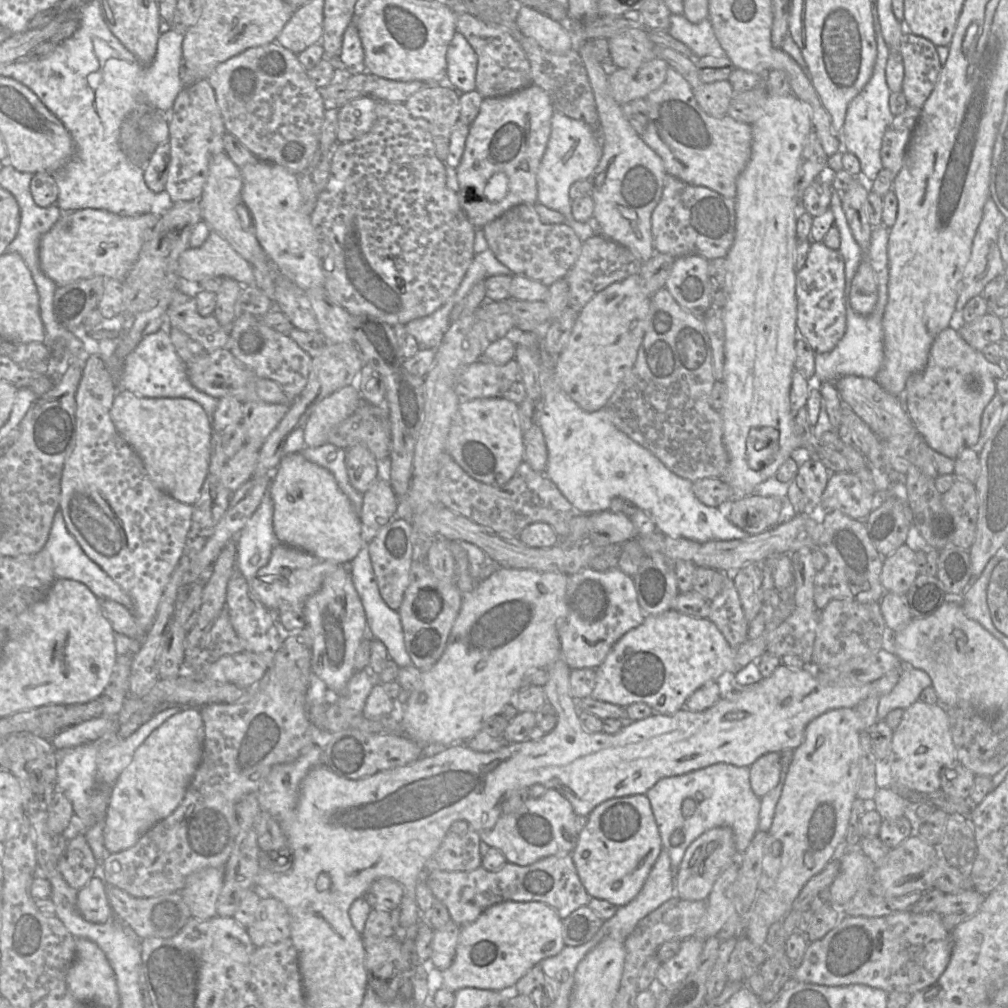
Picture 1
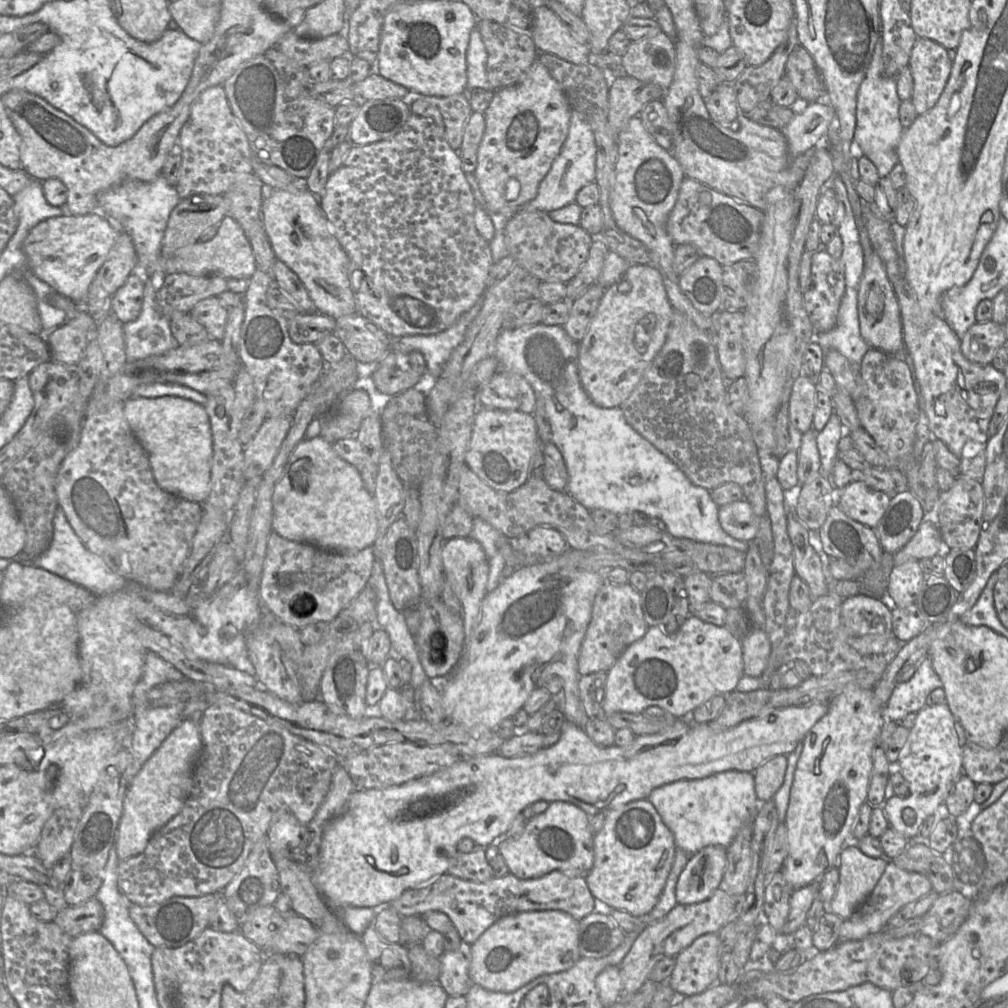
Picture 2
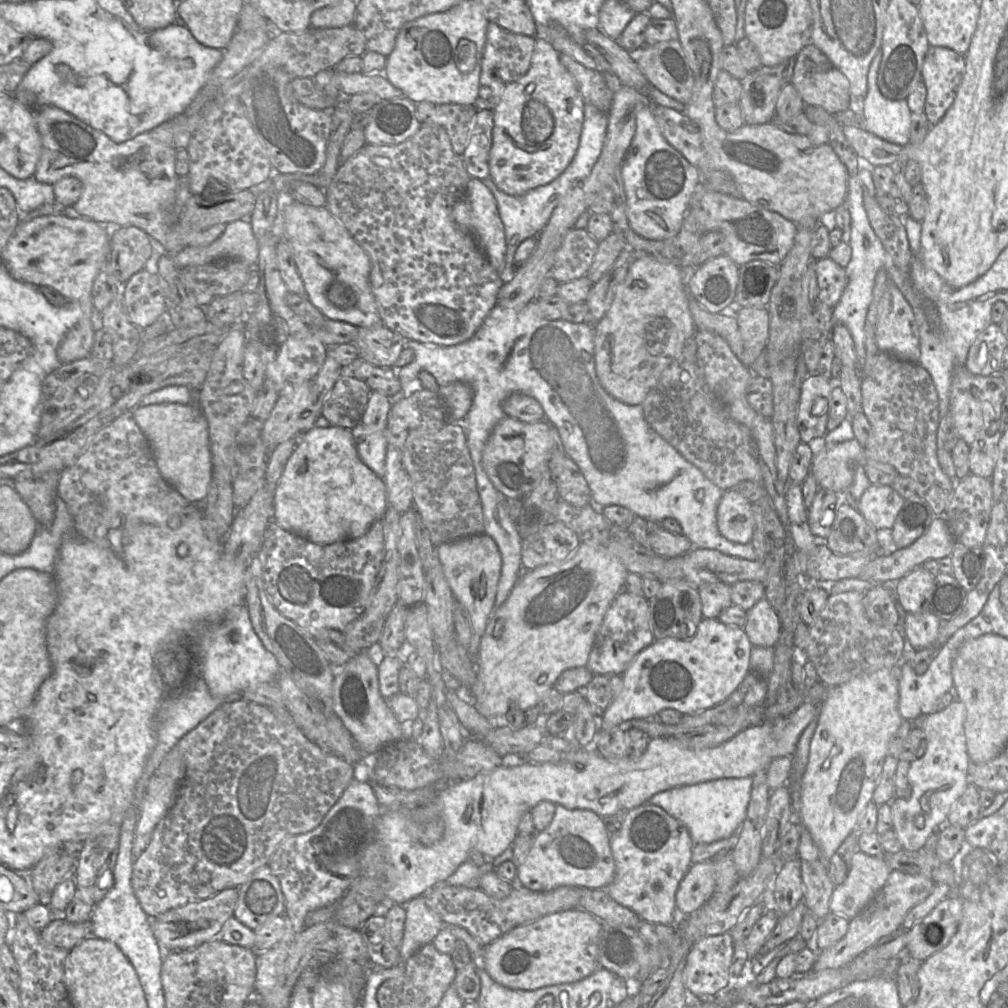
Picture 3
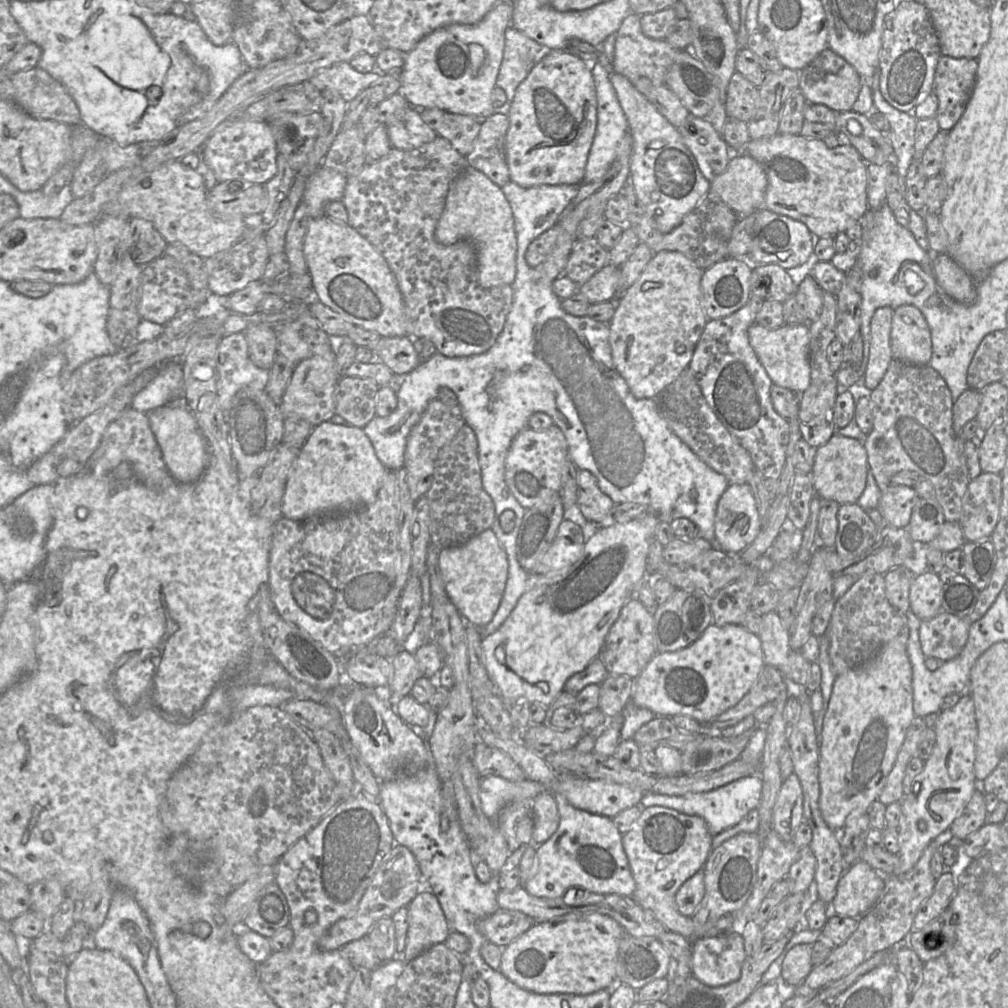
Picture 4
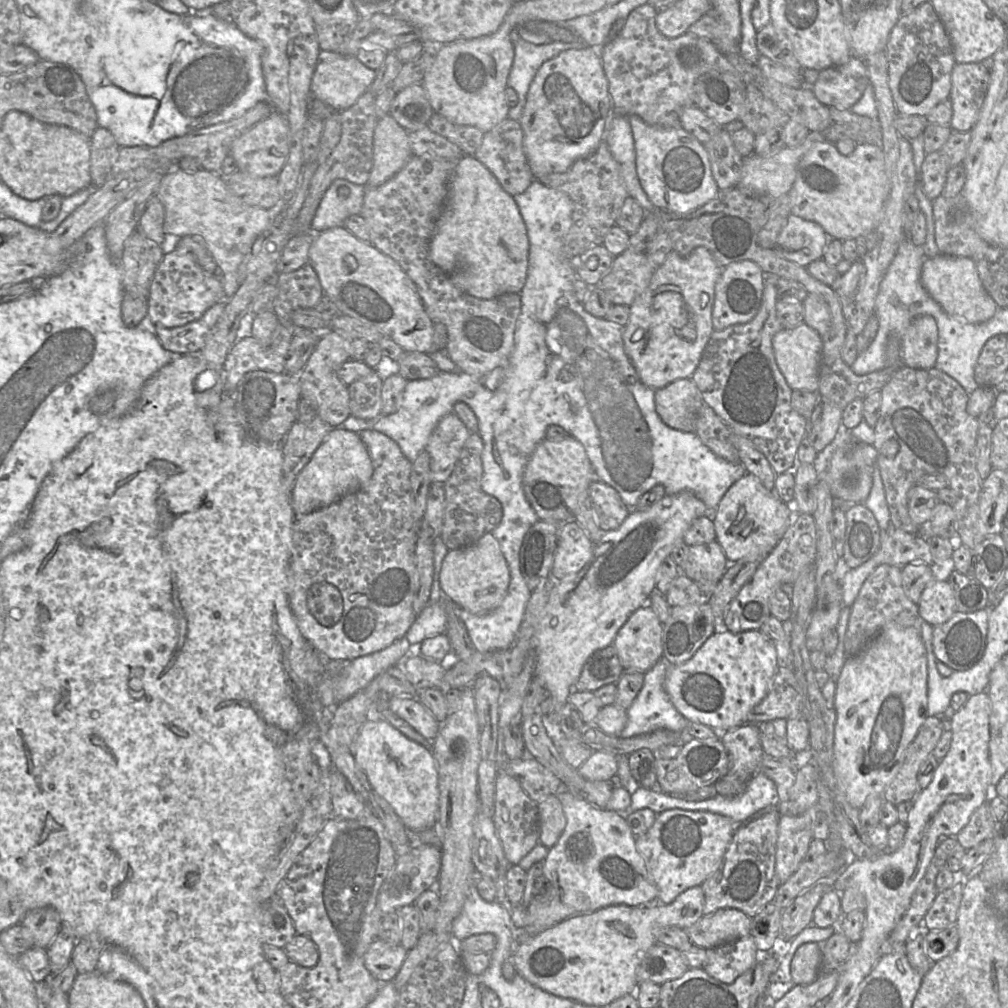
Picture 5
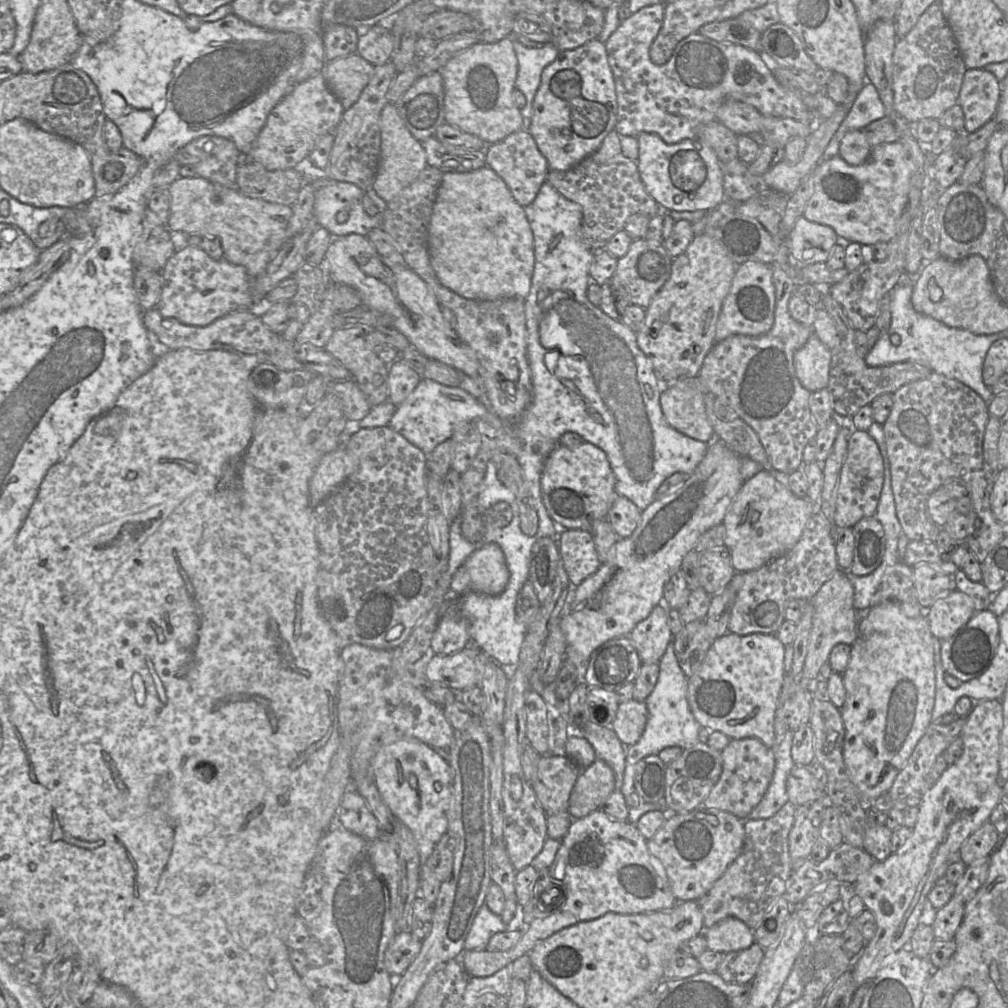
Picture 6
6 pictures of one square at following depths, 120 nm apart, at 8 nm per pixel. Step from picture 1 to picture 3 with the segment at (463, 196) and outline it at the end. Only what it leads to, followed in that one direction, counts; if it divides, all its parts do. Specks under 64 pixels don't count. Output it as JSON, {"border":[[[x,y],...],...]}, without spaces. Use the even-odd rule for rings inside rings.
{"border":[[[536,39],[536,44],[531,58],[531,66],[528,72],[519,80],[506,84],[499,104],[495,107],[493,114],[492,147],[489,152],[490,178],[497,188],[510,196],[520,196],[534,188],[544,186],[556,179],[571,163],[578,149],[583,120],[585,103],[580,90],[572,77],[560,61],[560,54],[545,39]]]}

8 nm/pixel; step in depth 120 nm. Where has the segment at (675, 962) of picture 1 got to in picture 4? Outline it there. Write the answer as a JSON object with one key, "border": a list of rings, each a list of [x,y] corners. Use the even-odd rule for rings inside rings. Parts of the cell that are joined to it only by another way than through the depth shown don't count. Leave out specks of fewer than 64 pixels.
{"border":[[[737,929],[704,936],[692,944],[691,975],[710,987],[736,981],[746,960],[743,937]]]}

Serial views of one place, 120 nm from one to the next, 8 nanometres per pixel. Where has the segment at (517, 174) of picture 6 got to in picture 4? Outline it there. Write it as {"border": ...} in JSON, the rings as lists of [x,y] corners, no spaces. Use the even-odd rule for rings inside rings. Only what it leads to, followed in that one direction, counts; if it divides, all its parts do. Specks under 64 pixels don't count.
{"border":[[[494,113],[483,119],[474,147],[465,156],[468,166],[485,174],[499,187],[510,181],[505,153],[508,128],[507,115]]]}

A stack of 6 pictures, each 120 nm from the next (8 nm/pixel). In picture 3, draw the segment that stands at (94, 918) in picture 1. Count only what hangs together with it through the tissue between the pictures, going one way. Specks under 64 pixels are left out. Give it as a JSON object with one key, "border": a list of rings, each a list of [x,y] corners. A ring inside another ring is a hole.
{"border":[[[64,914],[56,915],[39,932],[45,943],[71,951],[82,939],[90,935],[90,920],[84,923],[70,923]]]}

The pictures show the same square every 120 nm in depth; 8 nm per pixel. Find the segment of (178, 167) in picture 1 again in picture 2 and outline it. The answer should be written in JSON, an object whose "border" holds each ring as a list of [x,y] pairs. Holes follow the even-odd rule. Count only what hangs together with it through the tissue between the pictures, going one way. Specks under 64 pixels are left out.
{"border":[[[223,86],[207,88],[193,102],[178,143],[182,148],[182,161],[175,188],[181,199],[193,194],[224,194],[236,182],[237,175],[253,173],[248,139],[230,109]]]}

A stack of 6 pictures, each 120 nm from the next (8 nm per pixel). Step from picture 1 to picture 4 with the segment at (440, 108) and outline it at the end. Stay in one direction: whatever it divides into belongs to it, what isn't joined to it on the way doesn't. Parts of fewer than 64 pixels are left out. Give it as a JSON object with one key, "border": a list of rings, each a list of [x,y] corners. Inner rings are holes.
{"border":[[[419,109],[420,117],[438,136],[448,140],[461,155],[468,155],[479,134],[482,118],[446,112],[440,109]]]}

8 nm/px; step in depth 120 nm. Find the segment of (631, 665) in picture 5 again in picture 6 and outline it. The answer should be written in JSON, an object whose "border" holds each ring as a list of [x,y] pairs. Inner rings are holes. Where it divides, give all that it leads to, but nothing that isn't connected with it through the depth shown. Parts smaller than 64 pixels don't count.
{"border":[[[664,604],[654,607],[650,615],[639,622],[629,634],[642,664],[659,663],[673,634],[667,621]]]}

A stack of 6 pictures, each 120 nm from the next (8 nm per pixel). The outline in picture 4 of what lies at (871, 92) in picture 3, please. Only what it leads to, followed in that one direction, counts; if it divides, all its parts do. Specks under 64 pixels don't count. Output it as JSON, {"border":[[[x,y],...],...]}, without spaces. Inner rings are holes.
{"border":[[[878,71],[870,80],[865,80],[863,83],[871,89],[875,110],[884,114],[889,122],[889,130],[882,133],[893,147],[898,180],[905,183],[909,165],[913,161],[917,119],[913,113],[899,111],[884,99],[880,92]]]}

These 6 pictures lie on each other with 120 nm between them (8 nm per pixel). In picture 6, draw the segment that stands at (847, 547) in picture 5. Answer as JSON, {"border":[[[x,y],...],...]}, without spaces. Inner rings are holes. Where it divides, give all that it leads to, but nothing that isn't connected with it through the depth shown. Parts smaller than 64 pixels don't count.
{"border":[[[865,517],[852,527],[855,544],[853,563],[848,571],[854,576],[872,573],[882,562],[885,552],[884,529],[873,517]]]}

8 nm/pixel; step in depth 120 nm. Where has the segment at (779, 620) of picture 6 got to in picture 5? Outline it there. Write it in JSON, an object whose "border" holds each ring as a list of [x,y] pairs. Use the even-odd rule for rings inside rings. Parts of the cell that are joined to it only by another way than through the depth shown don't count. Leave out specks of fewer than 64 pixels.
{"border":[[[796,514],[775,548],[731,601],[724,617],[724,626],[727,631],[739,633],[759,630],[771,617],[769,599],[772,593],[785,584],[793,584],[806,567],[815,564],[816,554],[817,536],[814,517],[811,514]]]}

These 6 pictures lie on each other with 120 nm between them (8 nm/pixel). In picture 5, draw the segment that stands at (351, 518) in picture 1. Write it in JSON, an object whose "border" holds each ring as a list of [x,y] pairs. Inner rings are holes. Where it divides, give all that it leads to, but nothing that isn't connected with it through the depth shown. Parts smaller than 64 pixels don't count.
{"border":[[[333,427],[292,485],[292,506],[297,514],[308,514],[328,506],[345,495],[364,487],[371,479],[373,465],[359,432]]]}

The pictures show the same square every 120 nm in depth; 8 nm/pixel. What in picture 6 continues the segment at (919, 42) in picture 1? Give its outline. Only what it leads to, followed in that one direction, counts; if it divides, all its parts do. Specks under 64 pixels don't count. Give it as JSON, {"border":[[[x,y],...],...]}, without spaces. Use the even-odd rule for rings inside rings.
{"border":[[[967,69],[964,73],[959,97],[958,105],[961,106],[964,113],[964,132],[973,133],[984,126],[995,115],[1000,97],[1000,82],[996,77],[984,70]]]}

